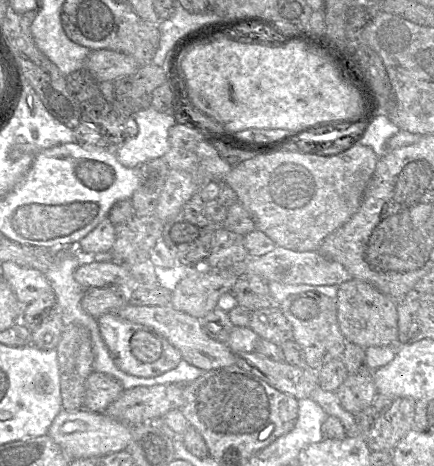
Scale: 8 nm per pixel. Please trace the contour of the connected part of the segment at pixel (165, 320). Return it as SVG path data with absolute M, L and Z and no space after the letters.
M126 304L117 314L125 320L153 329L180 352L182 360L204 372L235 364L235 353L226 343L209 338L201 327L199 319L177 311L171 305L135 306Z

